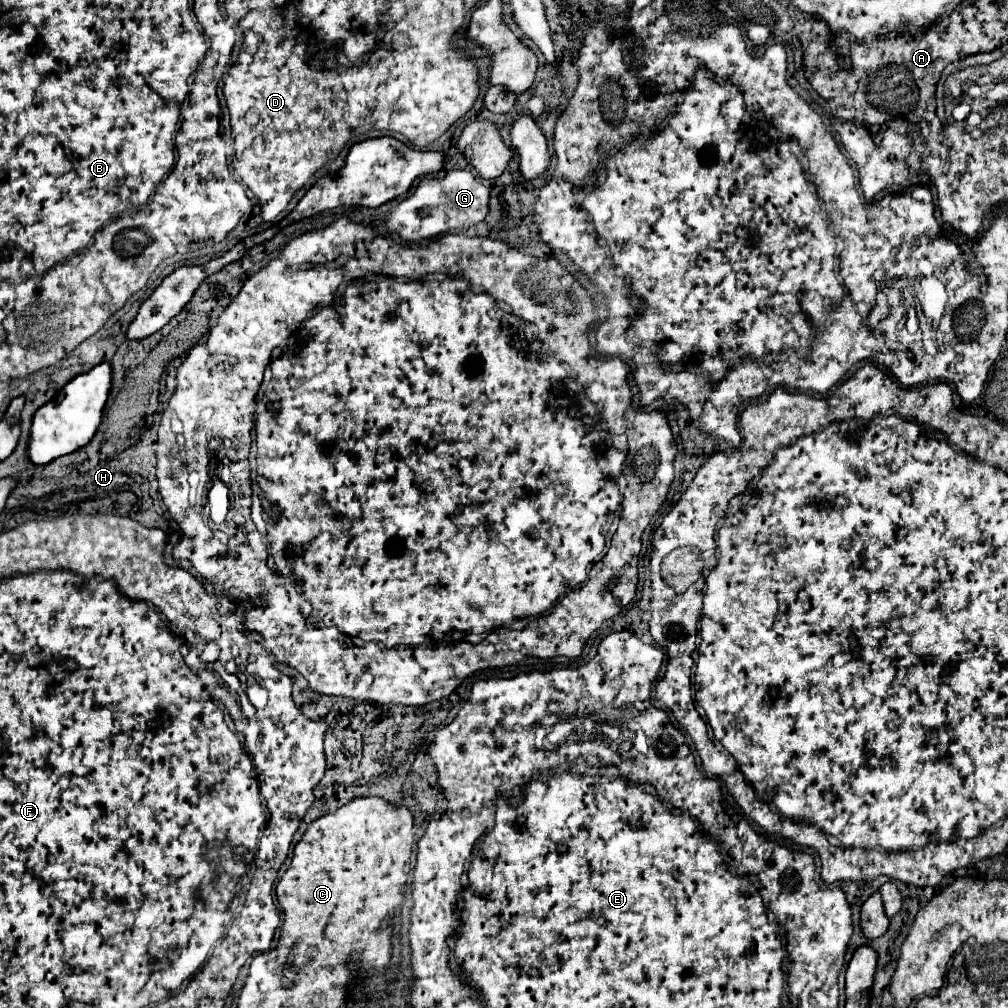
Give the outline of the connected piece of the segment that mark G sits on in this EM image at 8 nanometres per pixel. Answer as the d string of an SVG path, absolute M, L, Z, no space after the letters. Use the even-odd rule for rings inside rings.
M452 170L444 178L424 178L414 196L400 202L386 218L386 232L398 234L406 242L422 242L432 236L470 228L482 222L488 214L490 188L472 176L468 170Z

